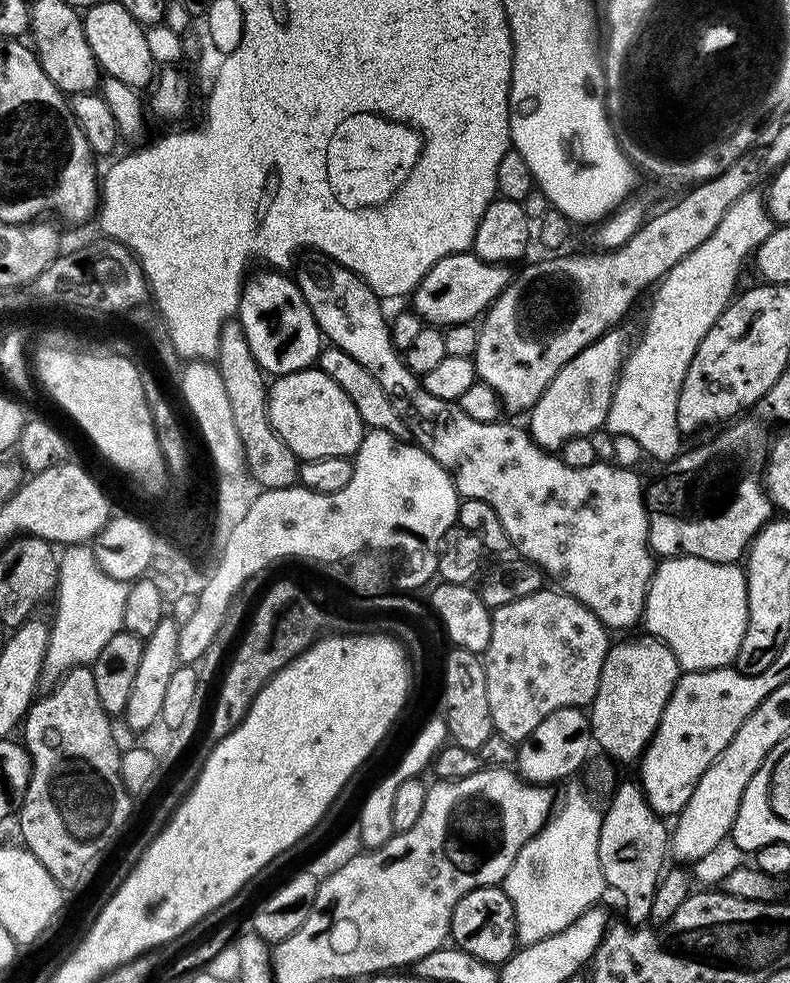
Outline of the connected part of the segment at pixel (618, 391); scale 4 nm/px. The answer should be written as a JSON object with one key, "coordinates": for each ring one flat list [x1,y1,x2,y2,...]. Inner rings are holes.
{"coordinates":[[754,187,734,201,733,206,722,216,718,227,701,246,682,258,677,266,667,272,655,287,655,294,646,314,642,334,636,344,625,356,620,376,616,380,615,392,611,398,611,409,607,411,605,430,612,436,631,436,641,446,643,453,652,454,661,464,676,460,681,455,682,439,677,426,677,400,681,393,681,384,685,380,686,370,693,361,694,353,701,345,702,338,710,327,723,314,732,302,737,291,738,274,744,264,744,258,753,255,772,233,774,221,768,213,765,193]]}

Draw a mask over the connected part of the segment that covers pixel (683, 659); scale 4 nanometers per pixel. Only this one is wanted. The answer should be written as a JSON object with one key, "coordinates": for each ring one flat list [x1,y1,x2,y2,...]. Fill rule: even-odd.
{"coordinates":[[674,556,657,563,648,587,642,617,649,637,655,637,670,648,684,672,705,672,729,667,742,646,748,625,748,577,739,563,719,564,693,556]]}

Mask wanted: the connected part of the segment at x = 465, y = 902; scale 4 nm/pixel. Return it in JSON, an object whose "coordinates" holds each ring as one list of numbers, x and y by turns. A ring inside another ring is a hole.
{"coordinates":[[503,887,475,888,462,894,462,898,458,898,458,906,454,906,450,940,455,947,484,963,499,966,508,961,516,953,518,941,514,906]]}

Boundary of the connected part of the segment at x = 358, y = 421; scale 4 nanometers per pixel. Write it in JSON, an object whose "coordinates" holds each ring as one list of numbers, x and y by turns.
{"coordinates":[[316,366,277,376,271,381,268,421,301,461,331,456,355,457,366,431,358,410,354,410,354,402,346,398,346,390]]}

